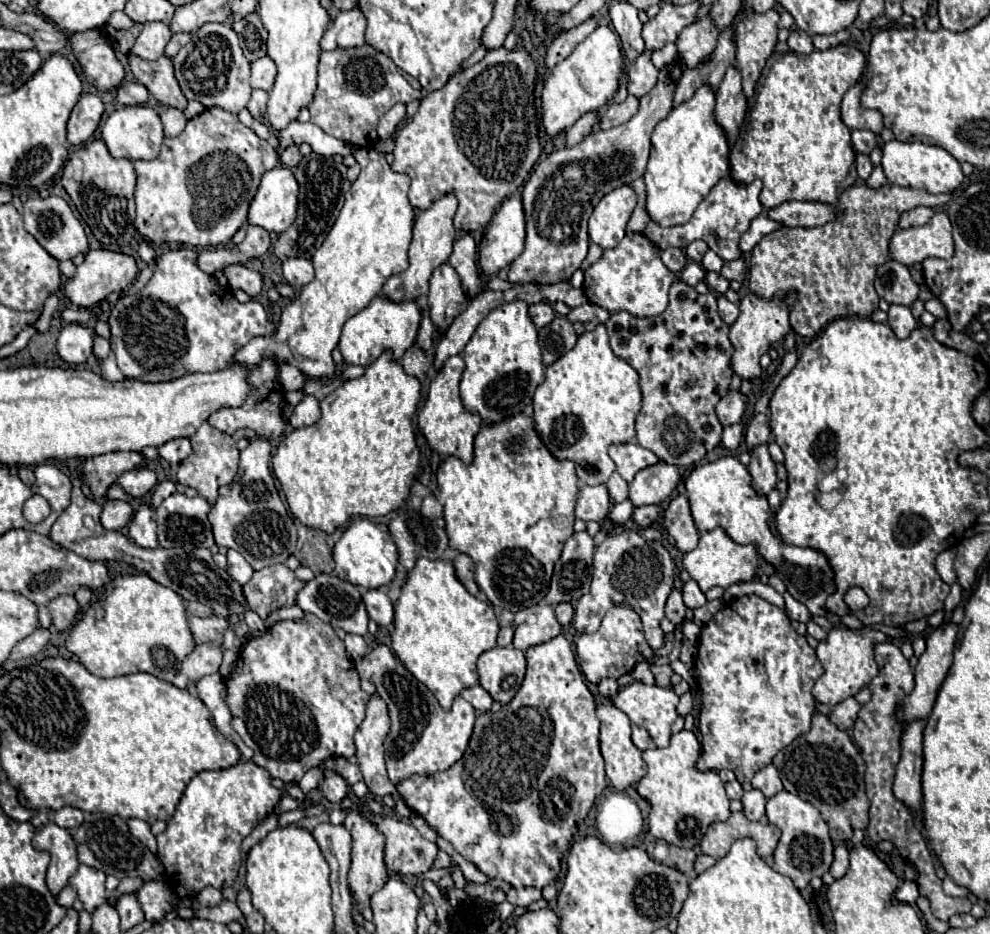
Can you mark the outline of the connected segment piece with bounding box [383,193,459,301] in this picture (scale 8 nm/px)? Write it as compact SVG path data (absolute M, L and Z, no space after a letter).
M445 193L431 207L427 207L425 211L421 211L417 215L415 225L413 225L413 241L407 251L409 253L409 267L403 273L389 277L389 281L383 285L383 295L387 295L389 299L395 299L395 301L407 301L407 299L417 299L417 297L427 295L431 273L439 265L443 265L453 251L453 241L455 241L453 217L457 213L457 207L459 207L457 197L453 193Z

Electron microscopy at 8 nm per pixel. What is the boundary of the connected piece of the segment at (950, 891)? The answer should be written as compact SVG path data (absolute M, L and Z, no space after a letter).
M948 876L943 879L943 889L947 895L952 897L966 898L969 894L966 888L955 884Z

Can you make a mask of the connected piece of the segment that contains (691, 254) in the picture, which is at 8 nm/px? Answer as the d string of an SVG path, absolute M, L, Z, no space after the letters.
M693 241L693 243L685 249L685 253L687 253L687 257L689 257L691 261L701 263L701 259L703 259L703 255L705 255L707 249L709 249L709 247L707 247L705 241Z

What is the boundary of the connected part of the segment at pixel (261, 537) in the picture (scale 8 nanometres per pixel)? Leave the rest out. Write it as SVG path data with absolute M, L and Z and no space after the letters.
M255 437L247 449L241 451L239 475L227 487L219 489L219 499L209 511L209 523L213 527L215 543L219 547L237 549L255 571L285 563L295 551L297 531L293 517L287 513L275 481L269 471L271 443L263 437Z

